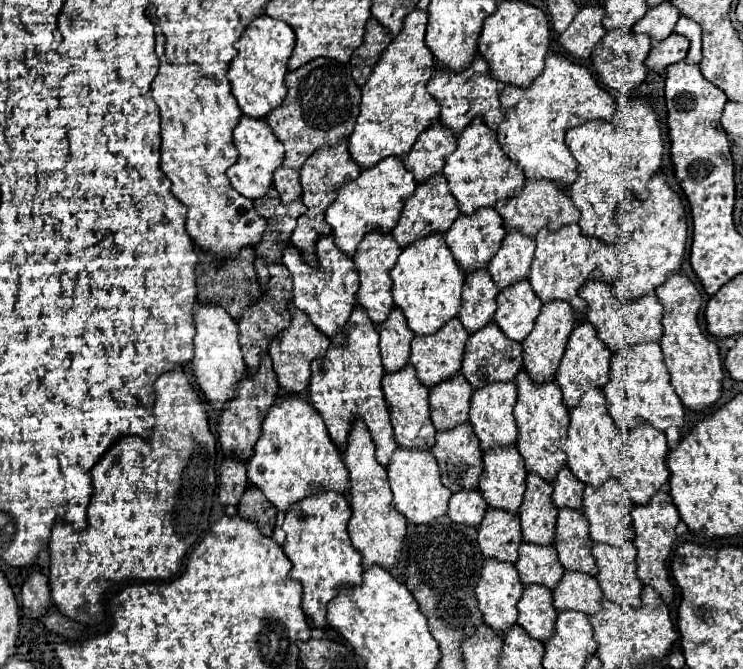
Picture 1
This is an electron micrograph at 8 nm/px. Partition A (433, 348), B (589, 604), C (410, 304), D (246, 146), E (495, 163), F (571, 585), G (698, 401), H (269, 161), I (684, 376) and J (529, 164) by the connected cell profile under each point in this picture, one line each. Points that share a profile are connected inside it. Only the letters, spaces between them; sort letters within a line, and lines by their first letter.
A
B F
C
D H
E
G I
J

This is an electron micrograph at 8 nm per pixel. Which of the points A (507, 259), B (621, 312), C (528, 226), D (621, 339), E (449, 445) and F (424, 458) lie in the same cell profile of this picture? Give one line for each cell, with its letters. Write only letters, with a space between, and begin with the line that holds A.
A
B D
C
E
F

